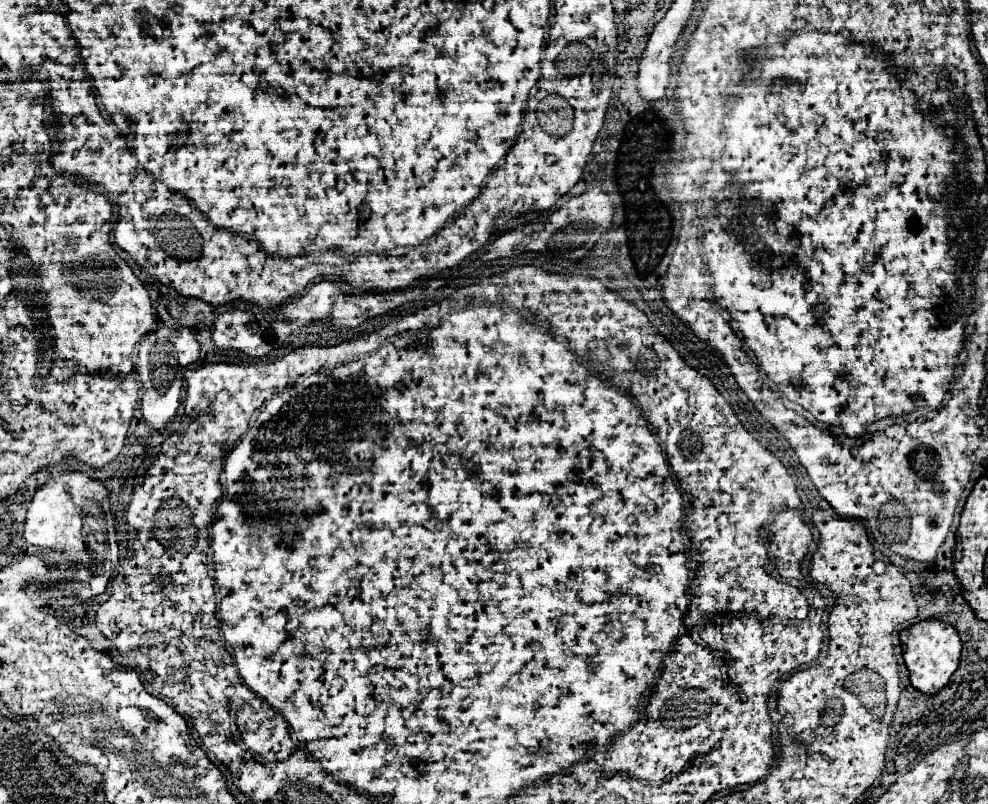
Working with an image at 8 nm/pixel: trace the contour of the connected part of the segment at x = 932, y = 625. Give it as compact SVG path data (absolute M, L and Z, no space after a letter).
M921 621L899 635L901 639L901 649L903 649L903 659L911 675L911 685L921 691L923 695L937 695L951 679L951 675L959 667L959 657L961 657L961 639L955 627L947 627L943 621Z

